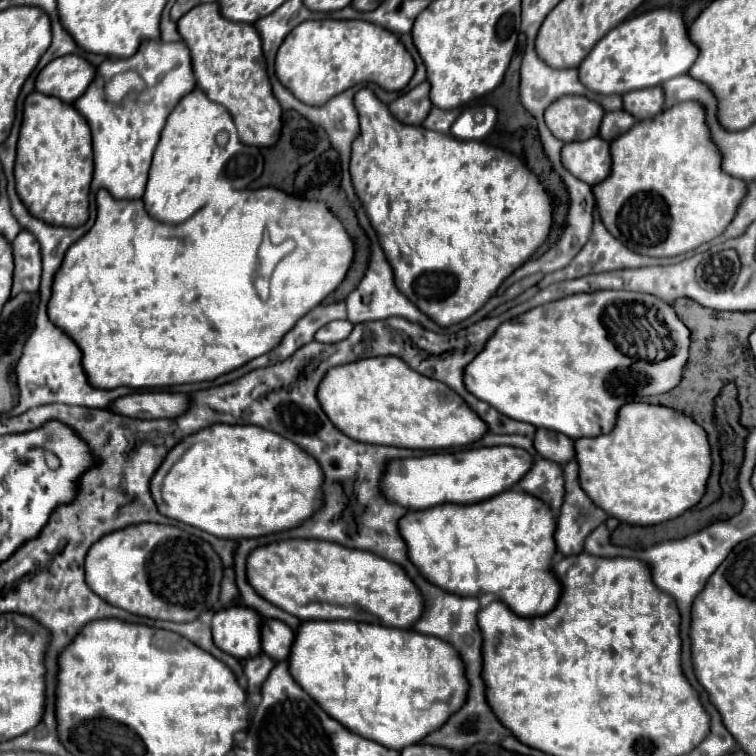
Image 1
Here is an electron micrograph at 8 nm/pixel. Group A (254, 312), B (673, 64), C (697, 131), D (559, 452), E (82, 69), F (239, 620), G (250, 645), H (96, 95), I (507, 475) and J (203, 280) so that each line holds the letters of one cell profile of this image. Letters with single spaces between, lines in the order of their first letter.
A J
B
C
D
E
F G
H
I

